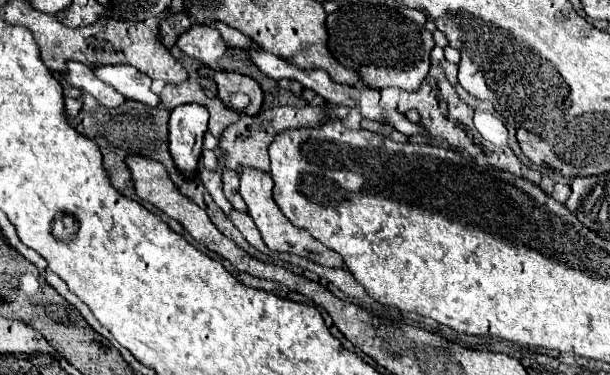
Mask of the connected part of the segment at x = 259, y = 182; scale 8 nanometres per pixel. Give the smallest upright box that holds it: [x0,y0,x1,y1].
[240,169,346,269]

